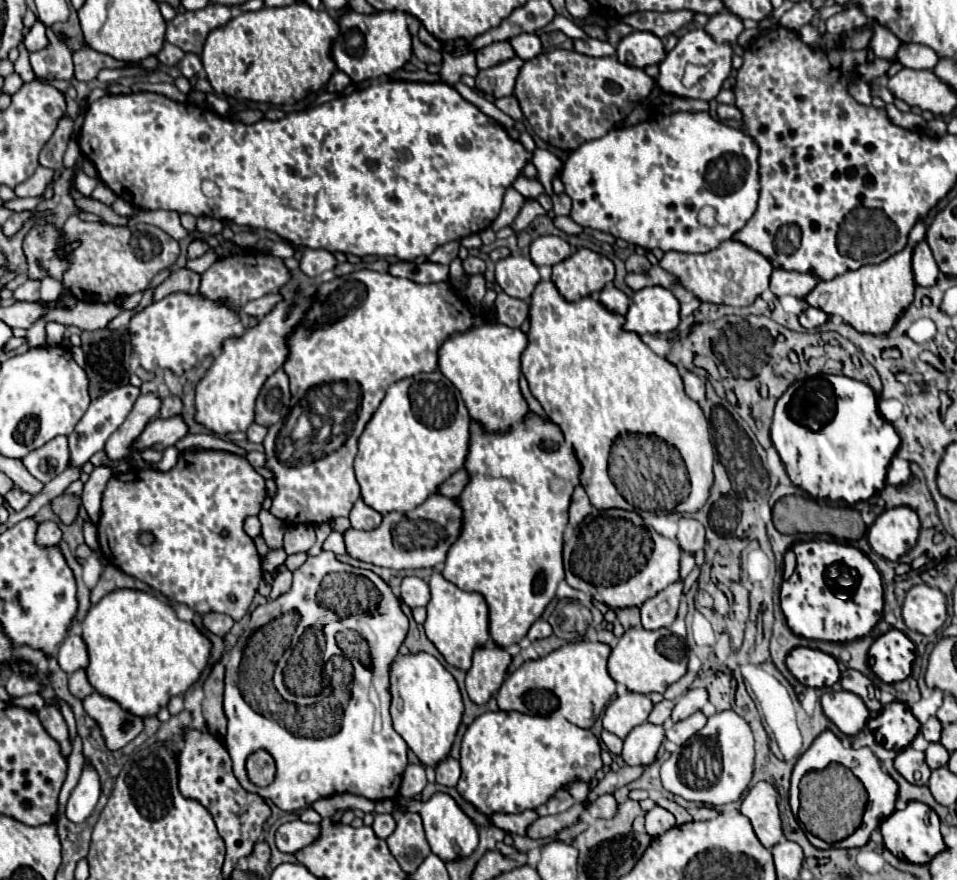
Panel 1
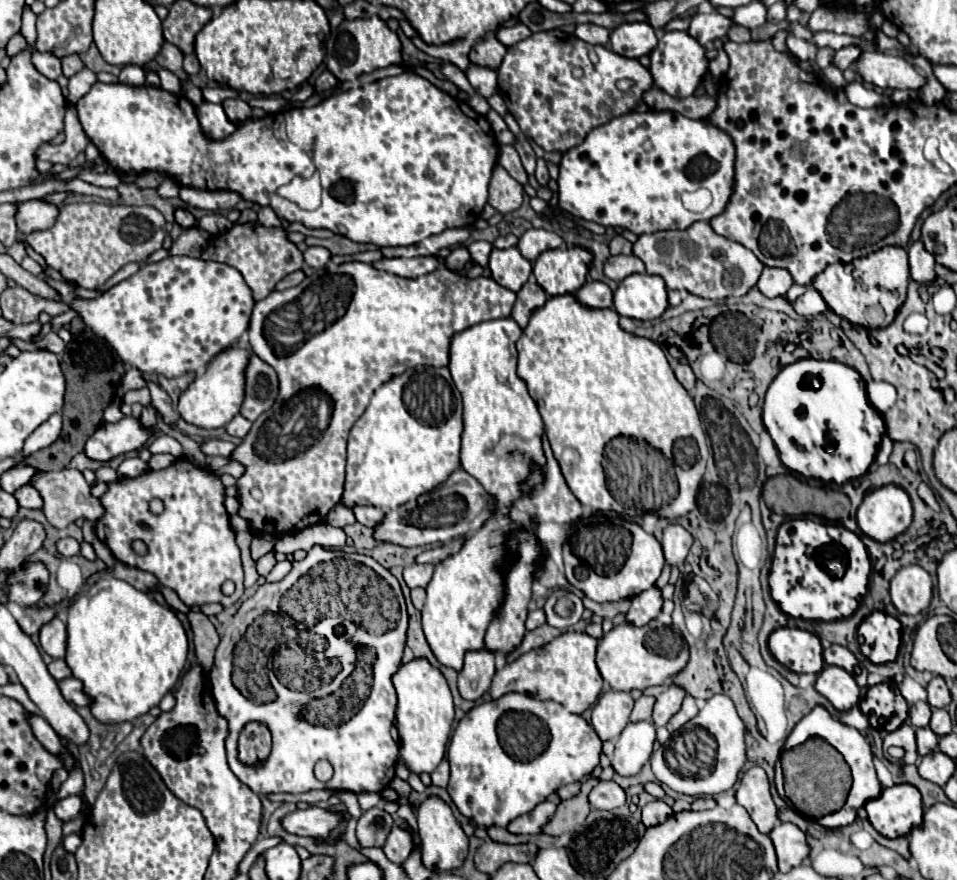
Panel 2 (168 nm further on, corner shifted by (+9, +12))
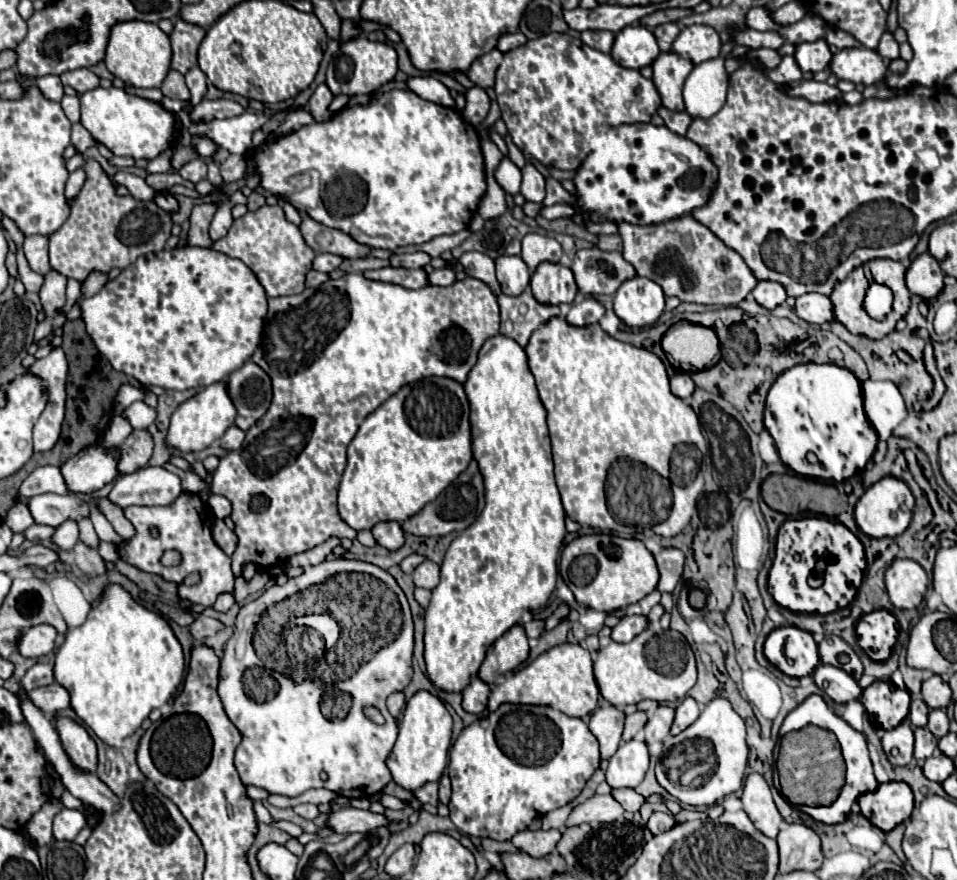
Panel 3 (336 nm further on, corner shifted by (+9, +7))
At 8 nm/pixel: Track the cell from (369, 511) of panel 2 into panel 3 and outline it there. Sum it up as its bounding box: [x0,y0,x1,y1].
[372,521,406,551]

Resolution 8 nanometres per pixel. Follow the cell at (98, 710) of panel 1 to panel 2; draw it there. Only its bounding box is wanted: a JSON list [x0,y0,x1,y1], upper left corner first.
[58,678,94,706]

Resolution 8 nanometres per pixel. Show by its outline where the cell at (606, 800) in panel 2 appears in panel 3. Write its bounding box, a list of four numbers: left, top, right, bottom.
[612,789,646,813]

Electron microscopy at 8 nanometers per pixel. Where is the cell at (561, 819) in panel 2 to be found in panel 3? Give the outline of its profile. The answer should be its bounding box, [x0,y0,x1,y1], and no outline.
[558,825,590,855]

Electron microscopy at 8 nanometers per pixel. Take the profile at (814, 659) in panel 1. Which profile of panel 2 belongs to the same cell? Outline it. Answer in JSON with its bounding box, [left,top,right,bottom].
[770,628,824,674]

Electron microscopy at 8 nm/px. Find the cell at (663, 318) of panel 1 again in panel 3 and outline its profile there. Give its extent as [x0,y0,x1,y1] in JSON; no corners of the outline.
[614,277,664,327]

